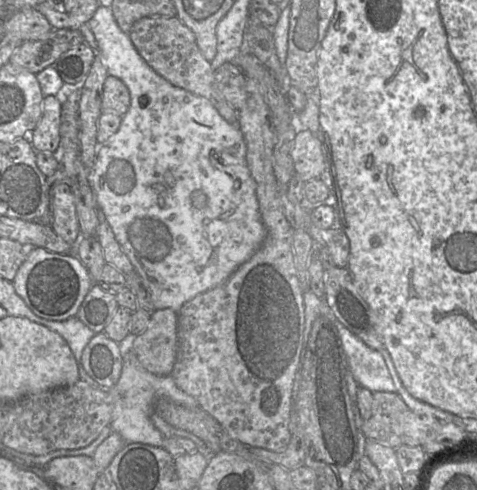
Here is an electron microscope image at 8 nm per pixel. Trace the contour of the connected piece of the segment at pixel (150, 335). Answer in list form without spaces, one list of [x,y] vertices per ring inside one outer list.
[[[171,309],[155,310],[147,328],[134,337],[131,351],[147,371],[171,374],[178,349],[178,319],[179,313]]]

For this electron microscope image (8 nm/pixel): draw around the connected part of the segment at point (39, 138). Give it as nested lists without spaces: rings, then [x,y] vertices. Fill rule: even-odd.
[[[45,96],[42,115],[31,130],[31,144],[36,151],[56,153],[60,147],[60,125],[62,104],[56,96]]]

